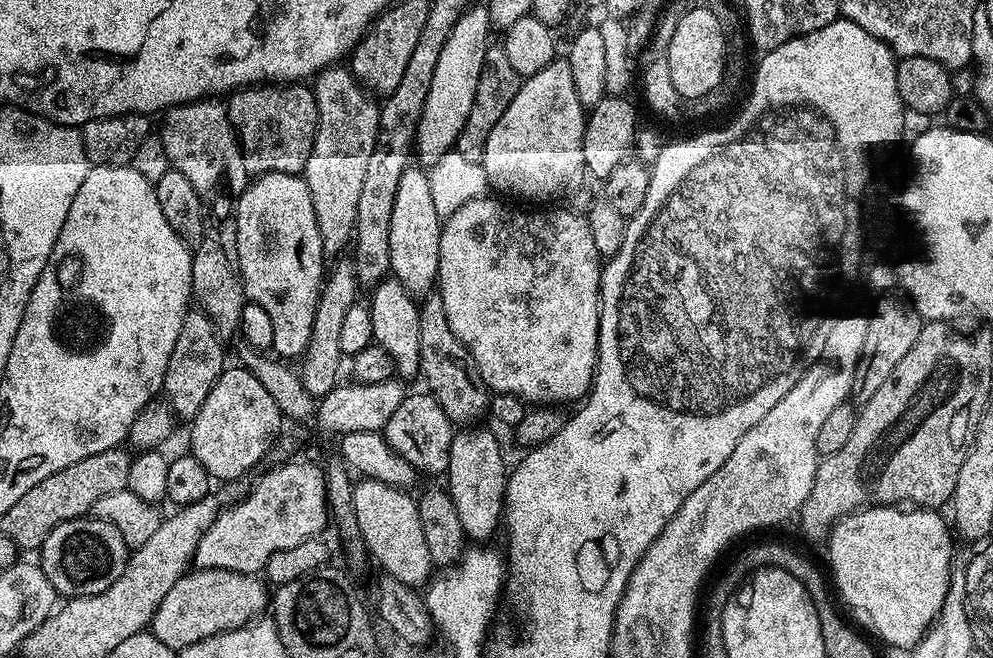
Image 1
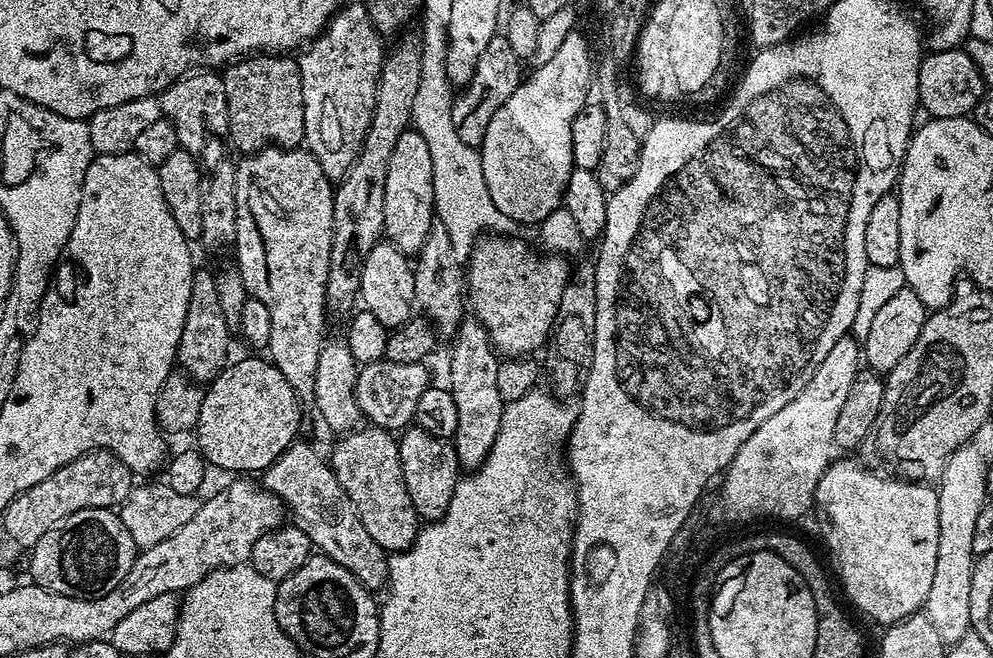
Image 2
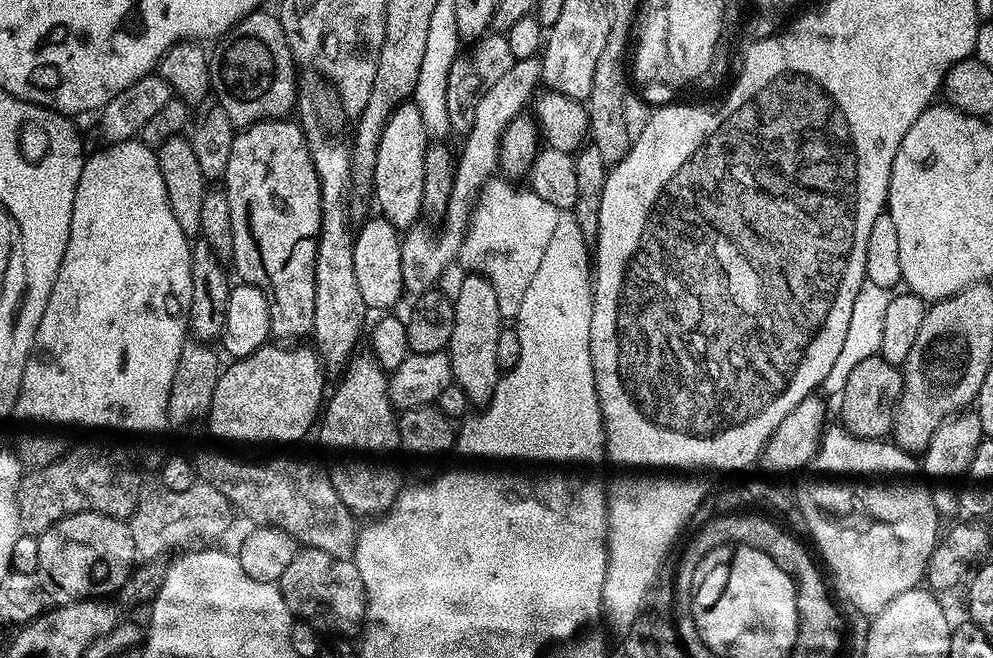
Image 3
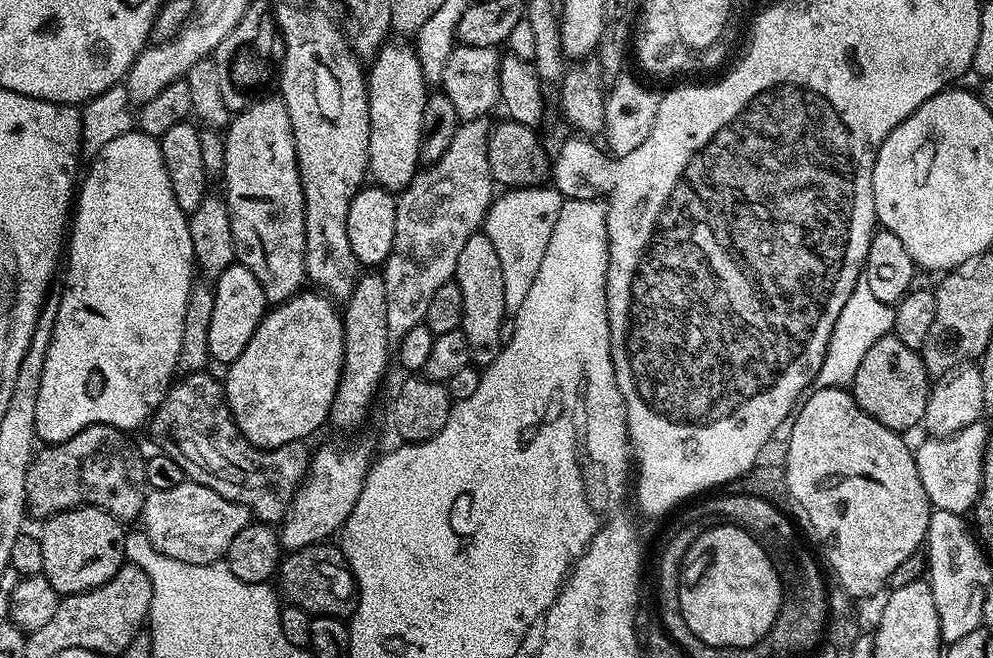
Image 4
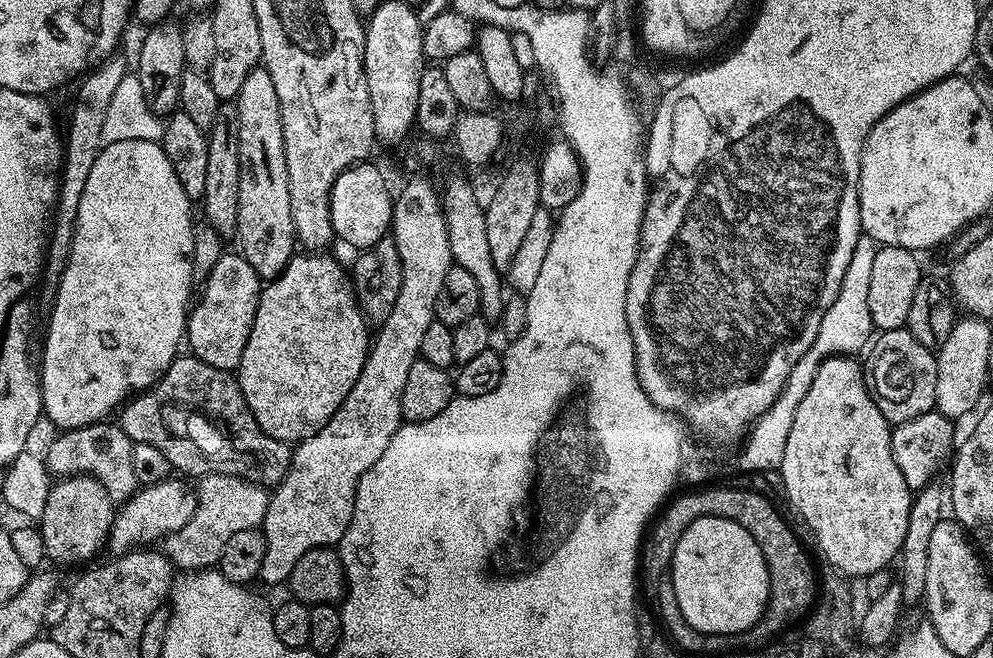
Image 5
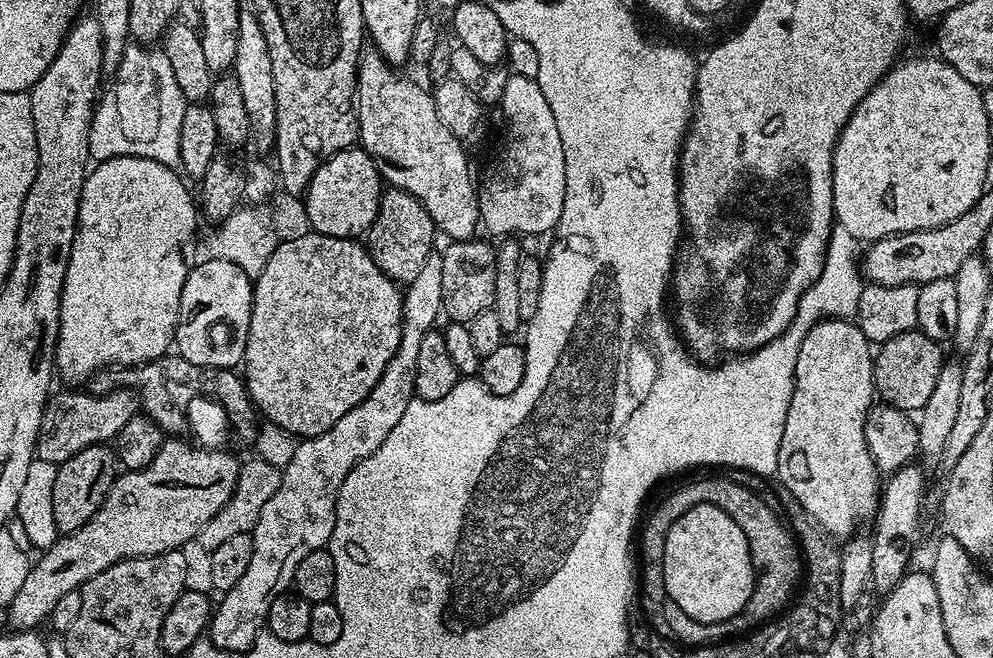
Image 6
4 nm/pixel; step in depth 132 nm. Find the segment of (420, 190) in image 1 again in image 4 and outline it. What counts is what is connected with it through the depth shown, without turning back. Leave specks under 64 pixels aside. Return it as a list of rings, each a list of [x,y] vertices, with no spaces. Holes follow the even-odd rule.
[[[385,43],[376,53],[372,69],[369,67],[366,72],[370,110],[368,172],[379,187],[399,194],[415,178],[420,164],[422,110],[426,110],[430,85],[422,74],[415,47],[411,43],[392,43]]]

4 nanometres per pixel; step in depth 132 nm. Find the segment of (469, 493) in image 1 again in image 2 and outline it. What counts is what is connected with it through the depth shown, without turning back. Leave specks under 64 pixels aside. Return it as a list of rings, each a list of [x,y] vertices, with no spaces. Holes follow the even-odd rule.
[[[474,318],[461,320],[451,344],[452,357],[448,360],[447,383],[454,398],[454,406],[458,406],[458,430],[454,443],[461,469],[475,470],[490,454],[494,438],[498,438],[498,430],[502,426],[506,402],[502,394],[498,394],[500,360],[496,349],[488,341],[487,330]]]

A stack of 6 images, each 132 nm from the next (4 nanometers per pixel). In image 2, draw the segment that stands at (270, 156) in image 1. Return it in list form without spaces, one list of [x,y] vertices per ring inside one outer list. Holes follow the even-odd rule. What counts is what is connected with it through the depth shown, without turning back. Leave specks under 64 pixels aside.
[[[253,54],[223,69],[228,136],[240,154],[264,148],[299,148],[304,144],[304,107],[300,65],[288,54]]]

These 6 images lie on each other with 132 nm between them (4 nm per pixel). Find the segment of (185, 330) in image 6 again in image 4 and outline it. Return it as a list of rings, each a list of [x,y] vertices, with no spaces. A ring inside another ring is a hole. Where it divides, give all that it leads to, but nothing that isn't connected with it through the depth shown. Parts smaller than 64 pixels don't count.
[[[233,262],[229,268],[222,270],[222,274],[214,280],[214,314],[210,314],[208,331],[212,360],[221,366],[233,364],[238,354],[246,350],[250,338],[254,338],[254,330],[258,330],[268,307],[266,294],[262,286],[258,286],[258,278],[254,278],[244,264]]]

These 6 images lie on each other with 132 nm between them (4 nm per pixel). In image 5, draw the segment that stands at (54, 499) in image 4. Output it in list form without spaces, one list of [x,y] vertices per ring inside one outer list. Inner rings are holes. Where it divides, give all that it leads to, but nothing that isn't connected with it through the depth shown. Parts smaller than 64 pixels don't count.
[[[101,422],[87,424],[81,428],[69,428],[59,433],[60,437],[53,442],[46,453],[48,471],[56,478],[65,476],[92,476],[110,494],[112,503],[125,504],[138,490],[132,464],[132,439],[120,429],[119,423]]]

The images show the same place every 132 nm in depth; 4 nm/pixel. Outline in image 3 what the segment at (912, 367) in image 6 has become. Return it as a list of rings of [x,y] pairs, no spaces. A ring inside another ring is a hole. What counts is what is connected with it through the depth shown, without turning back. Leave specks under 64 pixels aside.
[[[874,355],[858,362],[850,378],[846,378],[844,391],[838,397],[840,403],[839,423],[847,432],[860,438],[879,440],[892,431],[892,420],[896,417],[896,407],[902,394],[904,373],[897,365]]]

